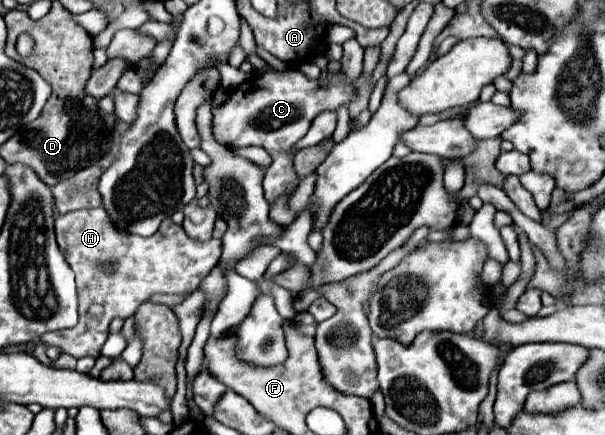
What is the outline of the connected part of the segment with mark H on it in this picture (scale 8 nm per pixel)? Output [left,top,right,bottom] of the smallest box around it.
[40,208,220,358]

